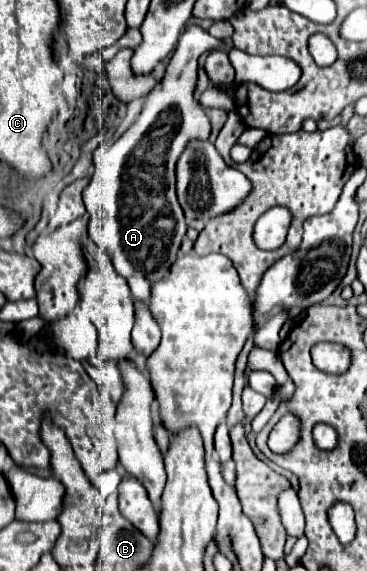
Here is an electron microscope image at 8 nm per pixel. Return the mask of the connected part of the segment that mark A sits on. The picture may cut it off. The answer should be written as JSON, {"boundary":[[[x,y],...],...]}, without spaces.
{"boundary":[[[187,25],[183,35],[179,37],[179,45],[165,69],[163,79],[145,95],[141,115],[109,147],[109,153],[101,159],[101,163],[97,161],[97,171],[89,187],[83,191],[83,201],[91,215],[89,235],[99,247],[107,249],[113,267],[123,277],[145,277],[151,283],[155,283],[169,273],[173,261],[177,259],[177,251],[187,233],[187,223],[175,195],[175,167],[183,149],[187,149],[191,139],[207,141],[211,135],[211,123],[203,113],[199,101],[195,99],[195,87],[197,87],[197,59],[201,53],[213,47],[215,47],[215,37],[211,37],[207,31],[203,31],[197,25]]]}

